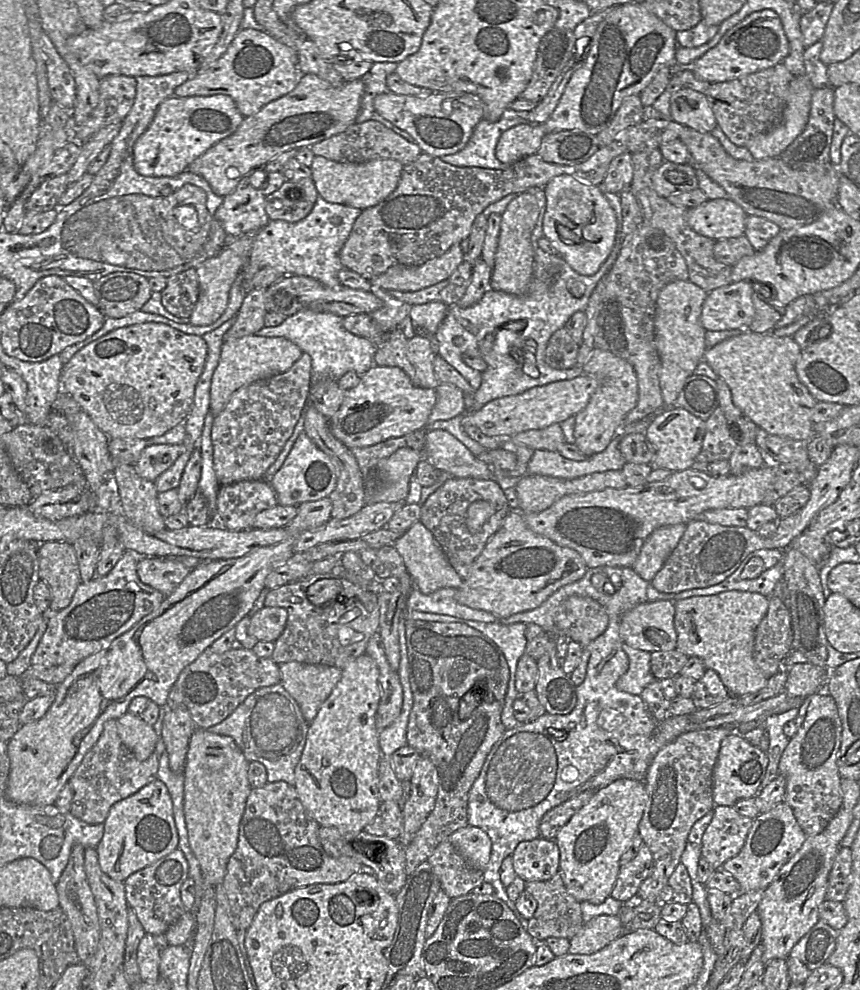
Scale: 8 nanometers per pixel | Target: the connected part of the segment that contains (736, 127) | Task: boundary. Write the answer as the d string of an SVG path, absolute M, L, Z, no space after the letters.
M781 62L731 81L711 83L705 95L718 127L733 144L746 147L752 137L768 132L779 124L793 78L794 75Z

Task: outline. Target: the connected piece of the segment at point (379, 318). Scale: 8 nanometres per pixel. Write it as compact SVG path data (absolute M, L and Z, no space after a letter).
M371 284L370 291L383 302L382 307L370 314L371 317L383 331L396 329L409 315L412 305L397 300L388 291L373 287Z

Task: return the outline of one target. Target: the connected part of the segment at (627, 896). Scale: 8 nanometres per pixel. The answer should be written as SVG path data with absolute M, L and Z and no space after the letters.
M643 845L637 855L628 864L620 868L610 897L623 904L633 899L640 885L651 874L652 867L652 853L646 845Z

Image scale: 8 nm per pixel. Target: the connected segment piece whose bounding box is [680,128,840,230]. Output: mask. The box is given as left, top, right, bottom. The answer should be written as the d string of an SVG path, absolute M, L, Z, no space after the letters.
M691 128L683 131L680 140L690 153L688 164L704 171L747 215L763 217L777 224L781 230L809 225L836 205L840 174L835 166L829 170L806 172L791 168L780 158L751 162L738 160L730 156L711 133Z

